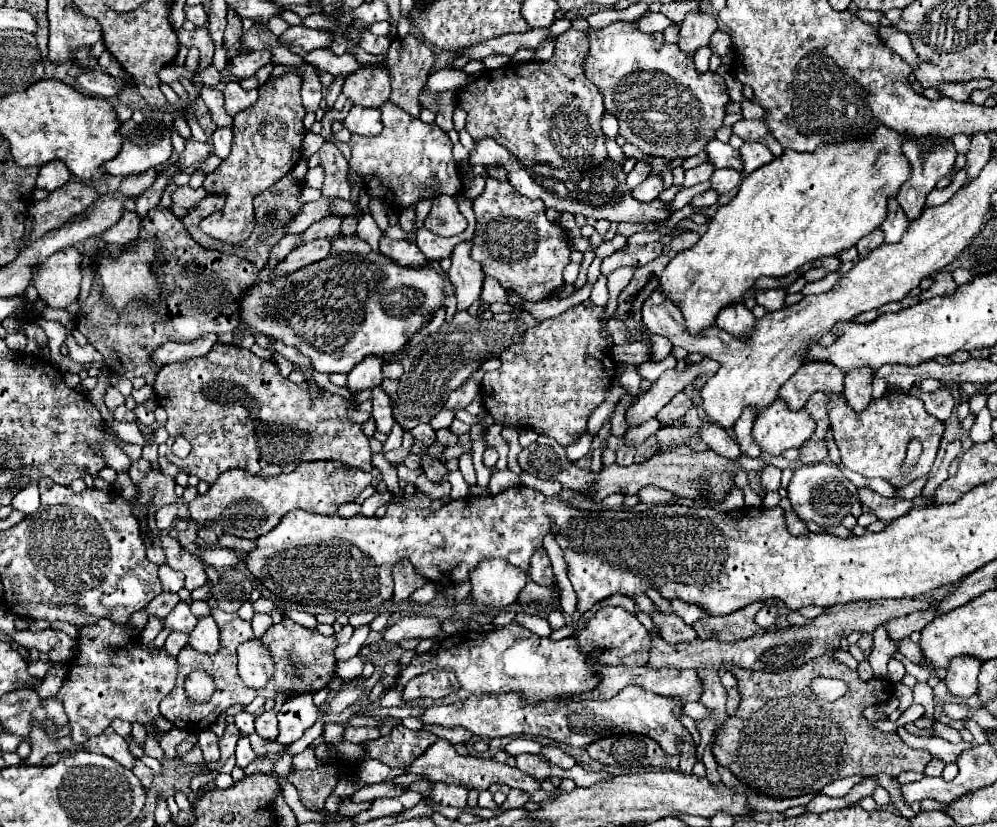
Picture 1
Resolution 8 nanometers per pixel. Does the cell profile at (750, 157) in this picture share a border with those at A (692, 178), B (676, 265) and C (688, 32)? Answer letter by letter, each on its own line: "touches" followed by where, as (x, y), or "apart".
A: apart
B: touches (759, 167)
C: apart

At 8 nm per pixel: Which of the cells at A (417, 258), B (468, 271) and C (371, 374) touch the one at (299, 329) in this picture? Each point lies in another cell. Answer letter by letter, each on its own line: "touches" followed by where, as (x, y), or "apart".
A: touches (401, 265)
B: touches (450, 283)
C: touches (362, 360)

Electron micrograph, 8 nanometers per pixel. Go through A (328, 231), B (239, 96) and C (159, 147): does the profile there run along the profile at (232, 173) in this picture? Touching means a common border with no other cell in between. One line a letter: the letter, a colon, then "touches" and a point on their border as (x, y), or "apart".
A: apart
B: touches (249, 105)
C: apart

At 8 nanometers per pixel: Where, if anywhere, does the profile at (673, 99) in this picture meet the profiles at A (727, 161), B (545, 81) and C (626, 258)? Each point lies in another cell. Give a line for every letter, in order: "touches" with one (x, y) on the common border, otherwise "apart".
A: touches (706, 143)
B: touches (587, 77)
C: apart

